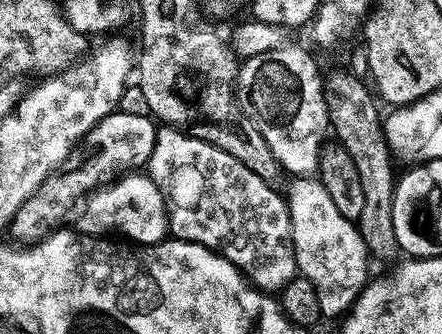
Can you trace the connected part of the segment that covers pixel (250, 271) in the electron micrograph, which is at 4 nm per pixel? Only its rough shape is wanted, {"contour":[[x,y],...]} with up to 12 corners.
{"contour":[[159,130],[169,234],[278,293],[298,274],[287,200],[232,153]]}

